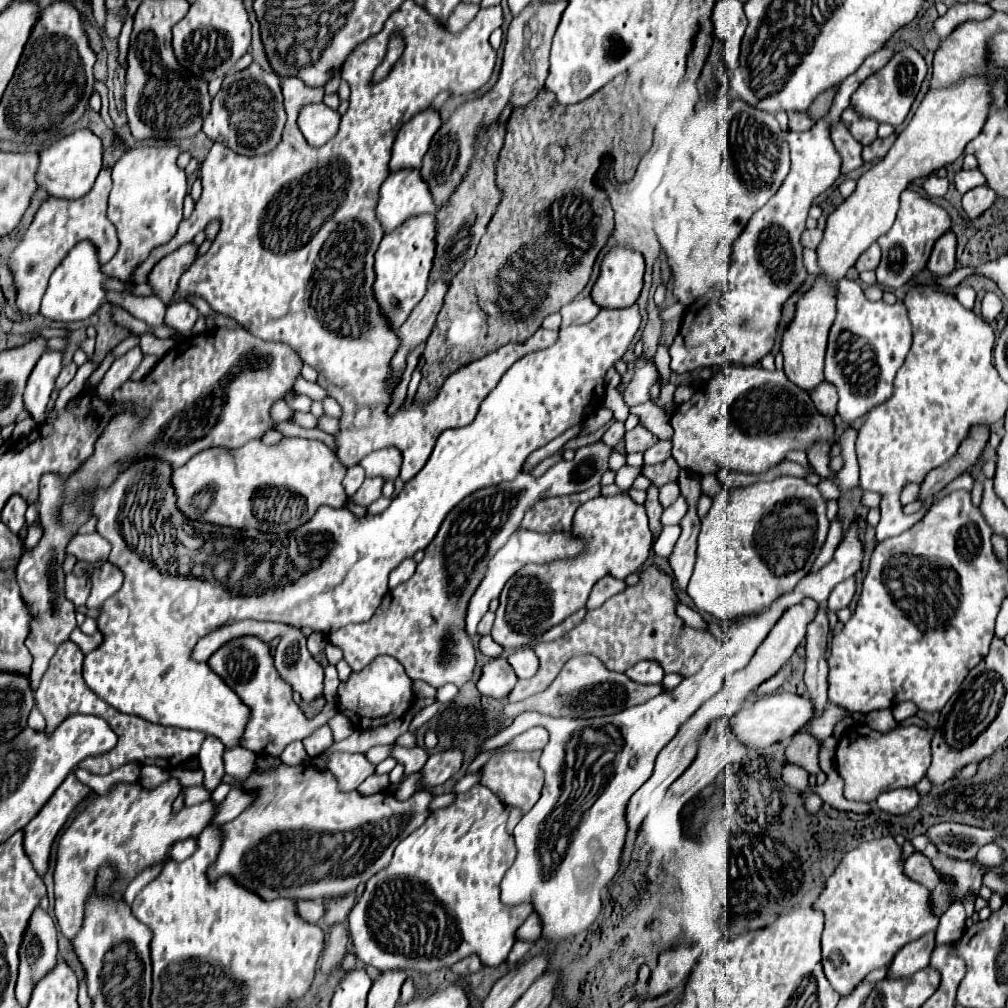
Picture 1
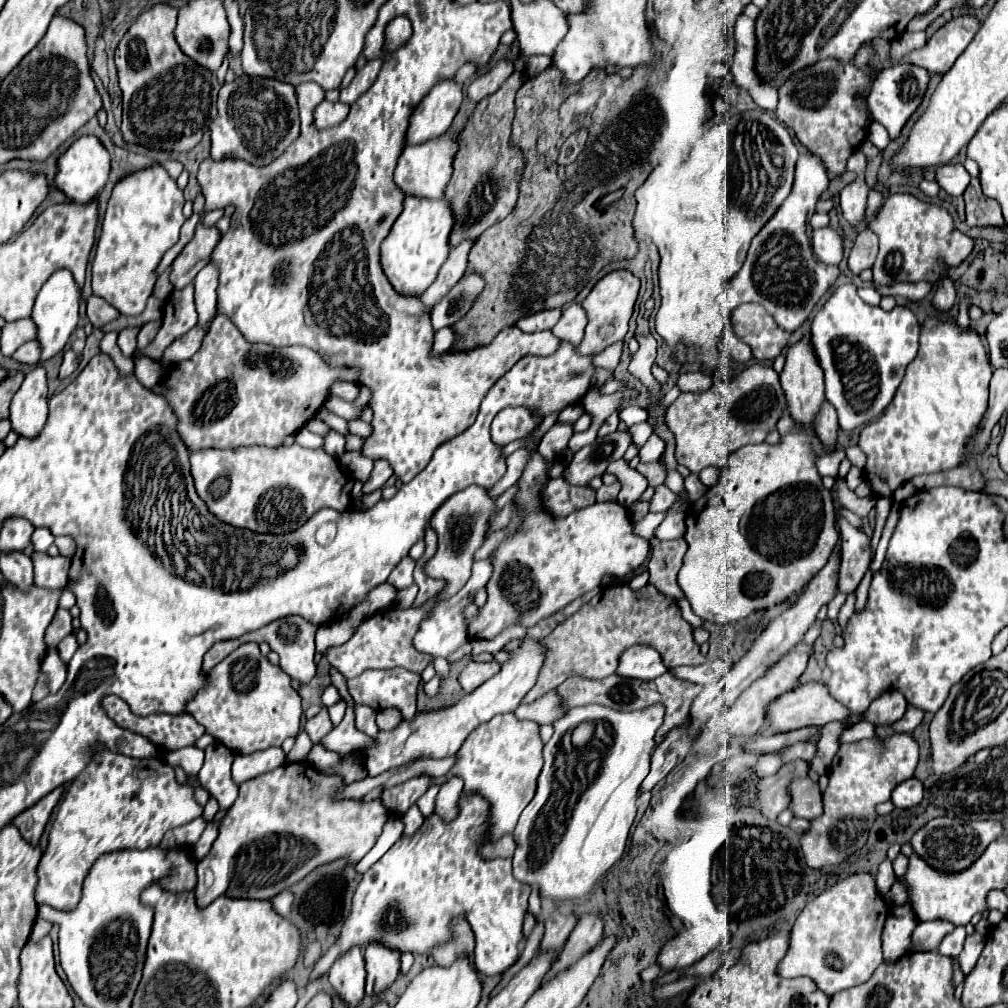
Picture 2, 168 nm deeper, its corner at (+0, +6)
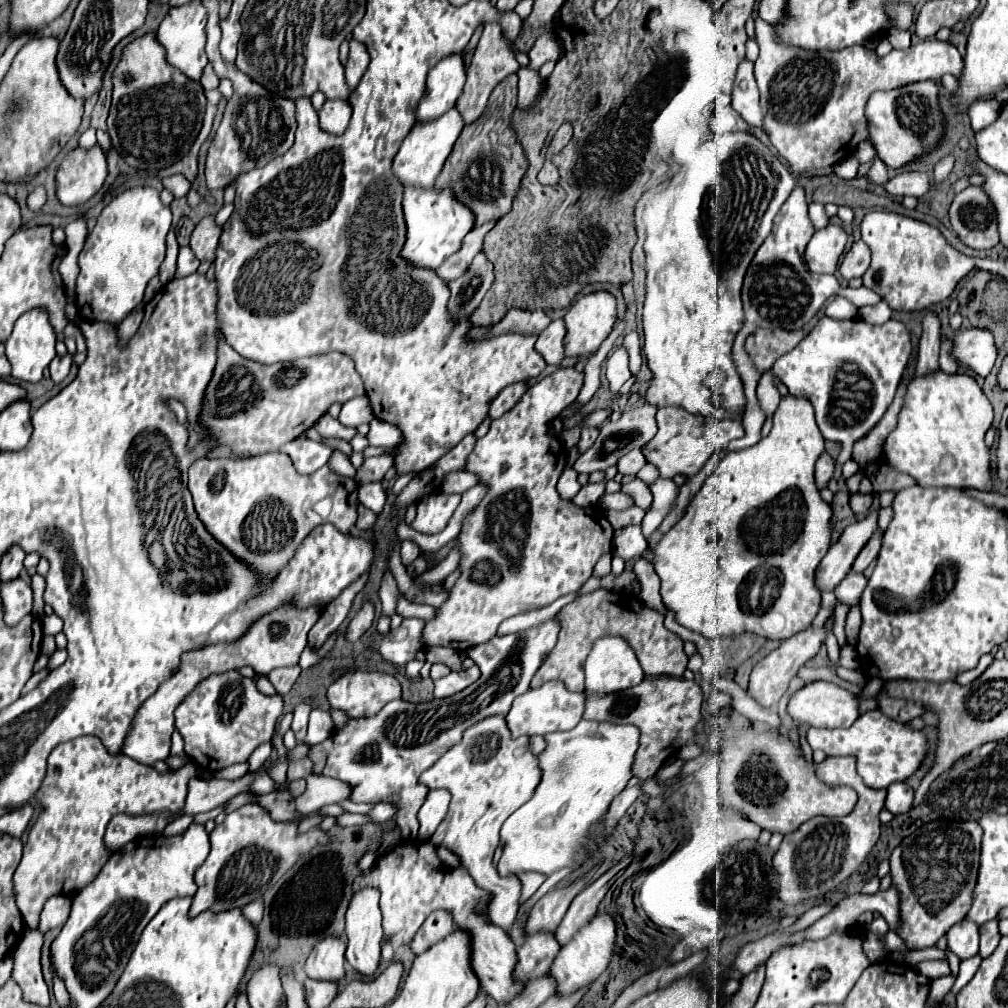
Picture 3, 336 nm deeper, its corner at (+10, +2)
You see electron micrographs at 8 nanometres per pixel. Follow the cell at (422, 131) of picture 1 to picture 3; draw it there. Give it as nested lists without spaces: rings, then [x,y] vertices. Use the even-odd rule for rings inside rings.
[[[450,54],[440,60],[426,78],[426,92],[418,106],[418,122],[434,120],[448,112],[458,96],[462,94],[462,86],[466,82],[466,68],[462,54]]]

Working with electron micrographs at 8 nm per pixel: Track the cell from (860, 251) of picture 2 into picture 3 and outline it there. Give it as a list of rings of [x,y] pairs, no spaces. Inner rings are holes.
[[[858,240],[852,244],[850,252],[844,256],[842,264],[840,264],[840,274],[850,280],[850,278],[860,278],[870,266],[870,248]]]

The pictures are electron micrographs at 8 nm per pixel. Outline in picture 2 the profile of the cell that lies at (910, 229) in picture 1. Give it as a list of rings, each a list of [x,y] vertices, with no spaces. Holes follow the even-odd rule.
[[[892,194],[882,210],[878,220],[870,226],[874,234],[880,238],[880,252],[872,266],[874,282],[878,286],[892,286],[898,282],[920,282],[928,280],[936,284],[942,274],[942,262],[948,268],[957,267],[974,248],[972,238],[962,234],[956,226],[948,210],[922,202],[912,194]]]

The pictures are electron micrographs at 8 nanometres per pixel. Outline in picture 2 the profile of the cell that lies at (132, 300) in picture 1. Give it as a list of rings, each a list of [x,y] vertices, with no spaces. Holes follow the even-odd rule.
[[[162,164],[130,172],[116,182],[92,260],[92,288],[96,296],[102,296],[124,316],[138,316],[144,312],[156,282],[154,270],[162,254],[178,242],[180,228],[186,220],[182,206],[182,190]]]

